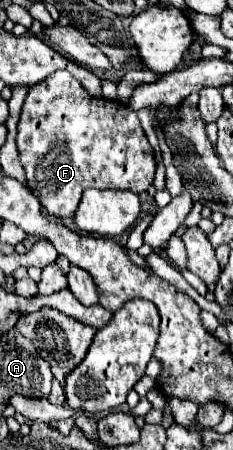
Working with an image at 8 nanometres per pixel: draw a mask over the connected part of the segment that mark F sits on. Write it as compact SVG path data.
M58 70L30 88L22 106L16 144L20 162L28 176L28 188L36 194L36 198L40 198L40 204L48 210L48 214L58 218L74 216L86 188L120 188L142 194L152 186L156 174L156 158L136 112L118 100L92 98L66 70Z

